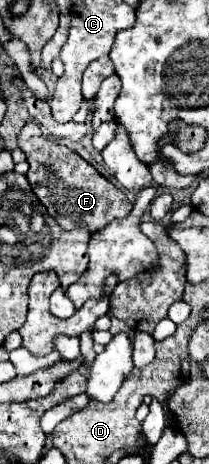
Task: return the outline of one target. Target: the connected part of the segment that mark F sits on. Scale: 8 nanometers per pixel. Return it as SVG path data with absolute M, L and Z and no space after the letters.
M27 122L17 140L17 146L25 152L29 162L27 180L33 192L63 230L83 228L89 234L95 234L113 220L125 218L131 212L133 204L127 200L123 190L103 178L87 160L77 156L67 146L47 140L35 122Z

